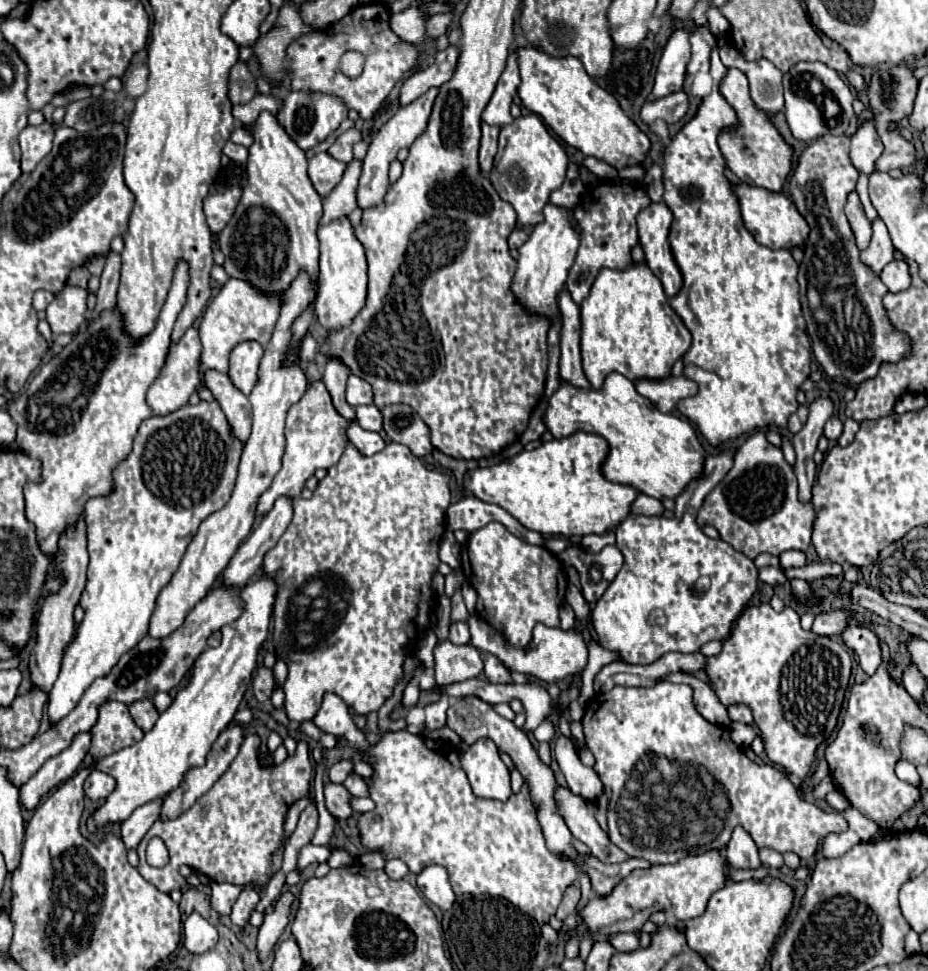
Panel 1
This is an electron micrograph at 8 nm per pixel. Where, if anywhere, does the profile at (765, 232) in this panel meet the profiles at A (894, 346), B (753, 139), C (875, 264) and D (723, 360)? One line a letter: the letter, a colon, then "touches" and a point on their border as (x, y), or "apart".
A: touches (800, 214)
B: touches (760, 187)
C: apart
D: touches (749, 230)

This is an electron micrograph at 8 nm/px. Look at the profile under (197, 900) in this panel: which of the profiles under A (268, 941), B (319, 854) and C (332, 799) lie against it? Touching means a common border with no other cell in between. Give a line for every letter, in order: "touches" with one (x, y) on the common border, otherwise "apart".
A: apart
B: apart
C: apart

